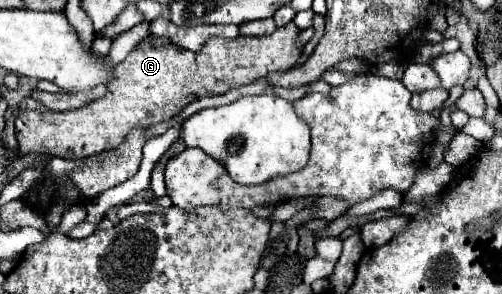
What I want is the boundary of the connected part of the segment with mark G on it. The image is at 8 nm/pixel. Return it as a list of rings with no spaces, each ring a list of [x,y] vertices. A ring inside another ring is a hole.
[[[288,22],[282,28],[276,28],[274,34],[270,36],[238,36],[234,40],[226,38],[212,38],[208,40],[198,52],[184,50],[180,46],[174,46],[172,42],[158,38],[158,36],[146,36],[114,70],[114,78],[108,84],[108,94],[104,98],[98,98],[78,110],[66,110],[66,112],[36,112],[36,110],[24,110],[16,118],[16,138],[18,138],[18,154],[30,154],[30,152],[46,152],[50,156],[60,156],[68,160],[78,160],[86,158],[92,154],[98,154],[102,150],[112,150],[118,148],[124,138],[130,134],[134,128],[146,128],[156,122],[168,120],[176,116],[186,104],[204,98],[204,96],[218,96],[226,94],[232,88],[252,84],[260,78],[264,78],[268,72],[274,70],[288,70],[294,68],[300,54],[302,46],[298,44],[298,34],[300,28],[296,28],[294,22]]]

